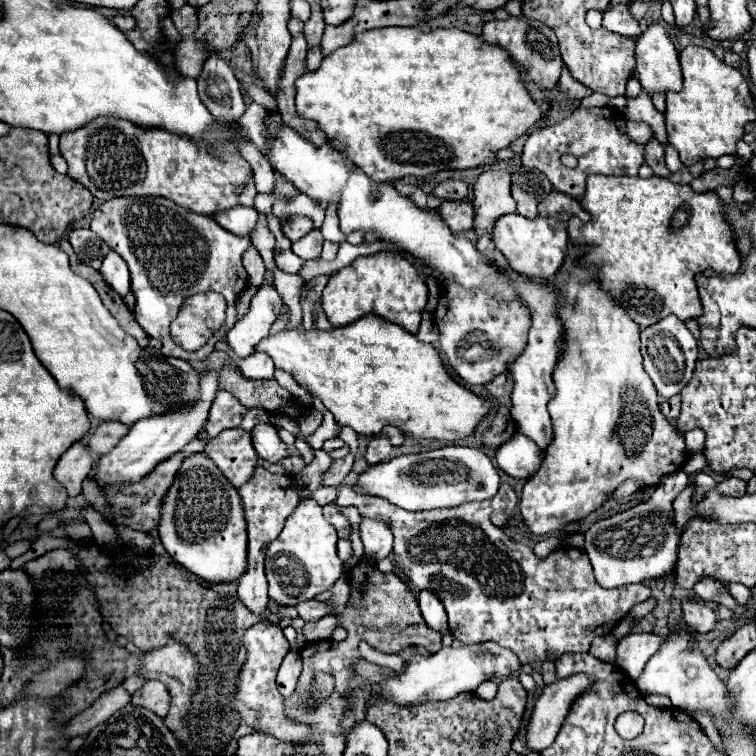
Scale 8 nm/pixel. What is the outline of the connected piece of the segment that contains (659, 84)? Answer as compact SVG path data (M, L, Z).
M650 23L636 39L636 71L642 87L652 95L656 91L680 91L682 71L678 51L660 23Z

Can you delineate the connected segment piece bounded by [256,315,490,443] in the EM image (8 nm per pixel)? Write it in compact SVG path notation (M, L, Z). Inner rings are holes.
M364 315L354 323L348 323L344 327L332 327L328 331L316 327L304 329L304 325L298 325L296 329L282 329L280 333L262 339L256 345L256 351L270 355L276 369L290 373L300 387L304 387L308 393L324 403L324 407L334 415L338 425L348 425L358 435L378 435L382 427L394 425L410 437L452 443L468 437L474 431L476 423L490 409L488 401L476 397L448 375L438 357L438 351L430 343L418 341L416 335L378 315Z

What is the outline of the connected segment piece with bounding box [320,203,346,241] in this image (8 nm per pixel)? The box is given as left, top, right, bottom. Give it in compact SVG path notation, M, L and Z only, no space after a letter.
M334 203L330 205L330 209L326 209L326 219L324 219L324 223L322 223L320 231L322 231L324 239L328 239L328 241L344 241L344 239L346 239L346 237L338 231L338 221L336 221L336 205L334 205Z

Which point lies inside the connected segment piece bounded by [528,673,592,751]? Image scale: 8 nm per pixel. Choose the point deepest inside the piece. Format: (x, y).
(553, 705)

